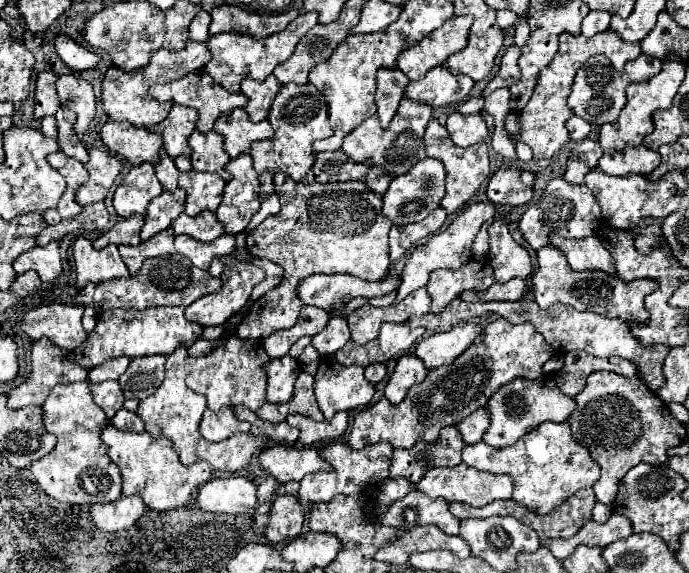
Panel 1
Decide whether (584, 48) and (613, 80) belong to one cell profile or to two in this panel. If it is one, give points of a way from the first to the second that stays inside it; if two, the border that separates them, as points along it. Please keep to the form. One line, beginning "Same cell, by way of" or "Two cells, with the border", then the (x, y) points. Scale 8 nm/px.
Two cells, with the border (574, 78), (580, 66), (592, 56), (606, 56), (606, 58), (610, 59), (611, 65), (619, 70), (624, 69), (624, 66), (632, 60)

